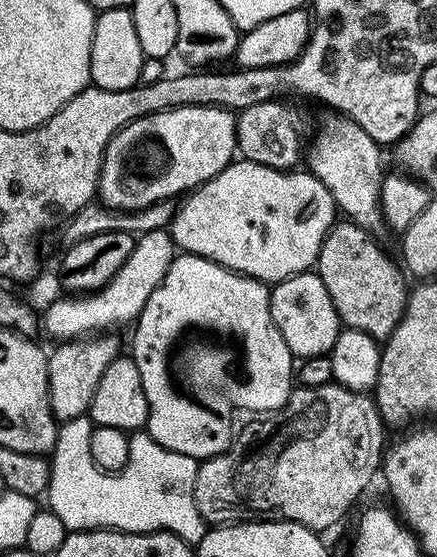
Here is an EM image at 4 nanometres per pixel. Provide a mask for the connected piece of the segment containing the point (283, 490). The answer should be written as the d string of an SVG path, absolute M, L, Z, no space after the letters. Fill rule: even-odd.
M322 385L321 387L295 387L291 390L291 397L282 409L272 412L271 429L267 425L255 425L248 431L247 437L243 437L235 444L230 446L228 452L218 453L216 457L208 457L202 462L197 471L197 479L195 480L195 502L197 503L197 511L202 515L204 521L212 526L229 525L241 521L292 521L298 525L304 525L306 529L314 529L316 531L324 531L330 525L335 525L354 505L355 500L362 495L370 483L381 469L381 462L385 452L385 440L383 441L383 432L385 426L378 407L375 406L374 396L367 393L358 393L352 389L346 389L343 385Z

